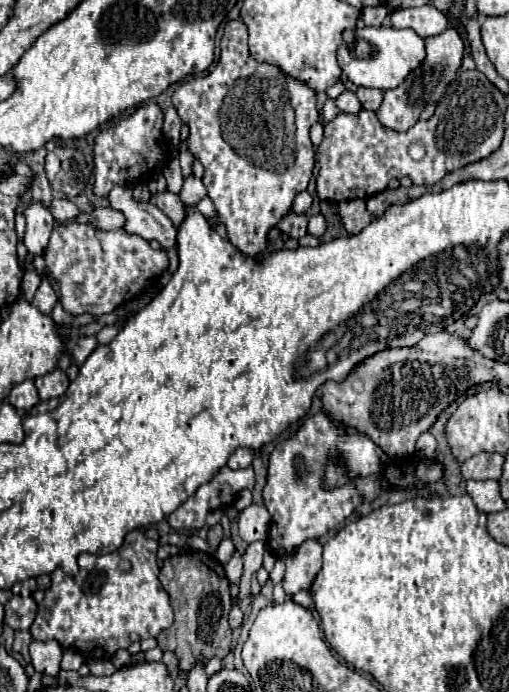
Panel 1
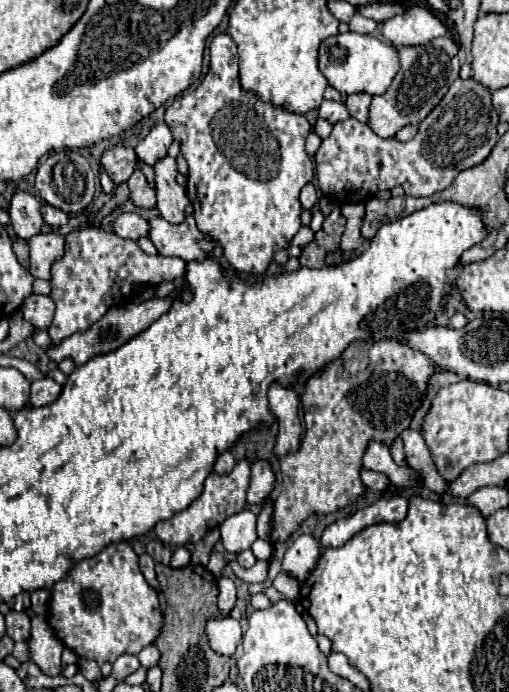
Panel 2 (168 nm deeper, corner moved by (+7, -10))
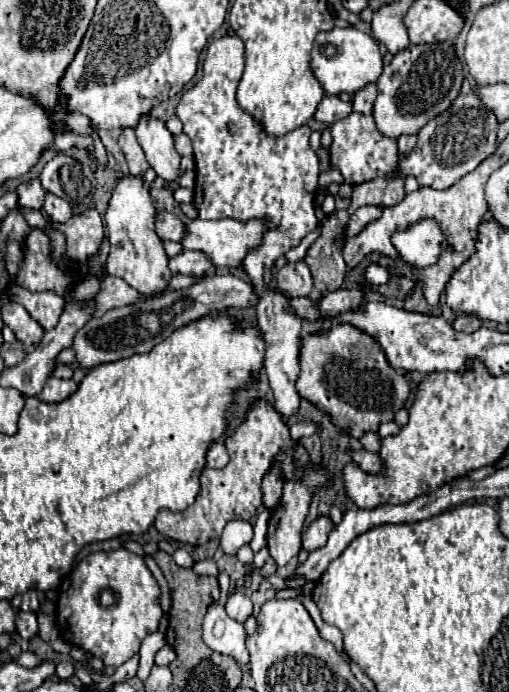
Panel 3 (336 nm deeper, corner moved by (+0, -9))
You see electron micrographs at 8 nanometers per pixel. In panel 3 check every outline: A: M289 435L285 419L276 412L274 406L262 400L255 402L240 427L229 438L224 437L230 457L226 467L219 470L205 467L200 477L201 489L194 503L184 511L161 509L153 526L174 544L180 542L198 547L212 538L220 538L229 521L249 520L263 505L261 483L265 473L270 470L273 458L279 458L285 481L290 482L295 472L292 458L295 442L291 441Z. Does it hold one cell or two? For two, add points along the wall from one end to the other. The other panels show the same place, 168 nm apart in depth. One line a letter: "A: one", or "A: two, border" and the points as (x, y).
A: one

